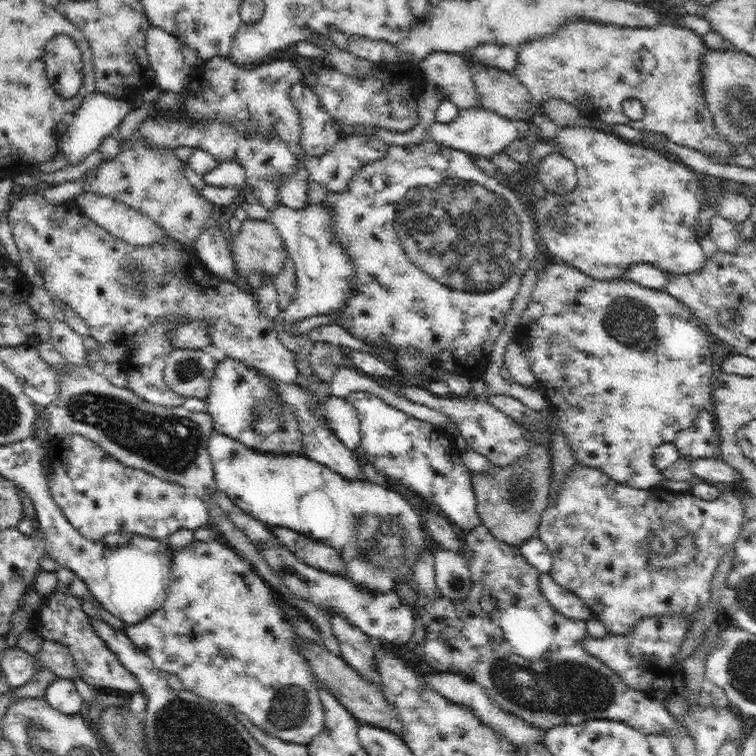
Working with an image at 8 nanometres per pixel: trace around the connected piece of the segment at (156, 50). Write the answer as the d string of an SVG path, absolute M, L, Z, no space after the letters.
M150 24L146 30L146 52L154 69L155 83L163 91L183 92L192 68L186 65L181 42L164 29Z

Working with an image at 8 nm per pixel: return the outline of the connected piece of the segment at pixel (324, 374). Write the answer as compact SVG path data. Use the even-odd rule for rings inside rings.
M314 341L312 344L308 351L310 366L317 378L329 383L340 366L348 363L342 355L345 349L340 345L322 341Z

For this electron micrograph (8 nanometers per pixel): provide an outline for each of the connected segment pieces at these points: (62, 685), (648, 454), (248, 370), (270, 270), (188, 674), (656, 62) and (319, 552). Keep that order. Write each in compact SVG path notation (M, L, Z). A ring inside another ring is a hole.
M56 677L56 680L48 686L45 697L48 704L62 714L78 714L85 703L76 690L73 680Z
M564 263L541 266L537 272L537 282L531 292L530 302L520 316L520 324L512 338L519 343L522 354L530 363L530 369L538 379L537 388L550 402L558 424L562 426L562 431L566 435L566 441L572 445L577 464L600 468L616 482L634 488L650 489L654 486L660 486L664 477L661 471L654 467L655 448L665 442L673 442L678 432L692 426L694 420L700 416L700 412L706 408L709 401L712 401L711 392L713 389L710 380L713 374L712 353L706 334L700 328L700 321L690 308L665 290L646 288L624 277L598 280L594 277L590 278L581 270Z
M230 357L217 362L205 401L207 407L204 411L212 417L214 433L225 434L261 454L301 455L304 443L302 431L298 429L298 417L284 403L278 401L278 391L274 383L246 362Z
M249 218L242 222L230 250L235 260L235 274L246 278L250 271L274 277L287 255L282 236L270 221Z
M194 539L194 542L184 546L184 548L174 550L171 564L171 582L168 588L168 594L162 608L158 608L148 618L136 624L125 625L125 633L128 638L134 641L138 648L143 649L143 652L148 654L148 657L153 660L154 667L166 672L168 675L174 674L180 678L184 690L194 692L197 696L206 698L208 702L214 702L217 706L224 706L228 711L238 711L259 728L266 730L271 736L276 736L286 742L294 742L296 744L310 744L315 737L322 731L325 724L324 709L319 698L317 683L314 677L312 668L307 662L307 659L301 654L297 641L300 638L296 636L296 629L288 623L286 613L282 611L282 607L278 605L278 592L275 591L254 569L243 556L240 556L232 547L219 540L204 540L200 542Z
M573 21L548 38L536 38L517 48L518 64L513 73L539 103L550 97L565 100L577 106L582 117L611 125L628 124L636 130L664 135L676 144L700 151L714 162L717 162L714 156L725 160L740 152L723 140L714 126L713 114L703 97L700 74L701 58L710 48L704 44L702 36L687 28L668 22L653 27L624 28L592 21ZM627 98L640 100L645 109L641 120L631 120L624 115L622 102Z
M272 526L278 544L285 546L306 564L334 575L344 575L346 570L342 554L334 547L324 544L295 530Z

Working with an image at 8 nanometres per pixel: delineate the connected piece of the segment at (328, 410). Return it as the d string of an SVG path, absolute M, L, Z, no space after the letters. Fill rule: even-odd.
M331 394L324 404L324 415L328 417L335 436L351 451L357 451L360 445L360 419L358 411L348 399Z

